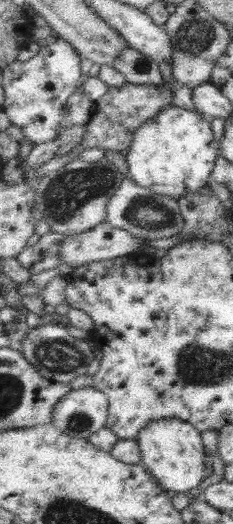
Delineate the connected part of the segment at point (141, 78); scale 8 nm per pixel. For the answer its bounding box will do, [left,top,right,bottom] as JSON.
[112,47,164,87]

